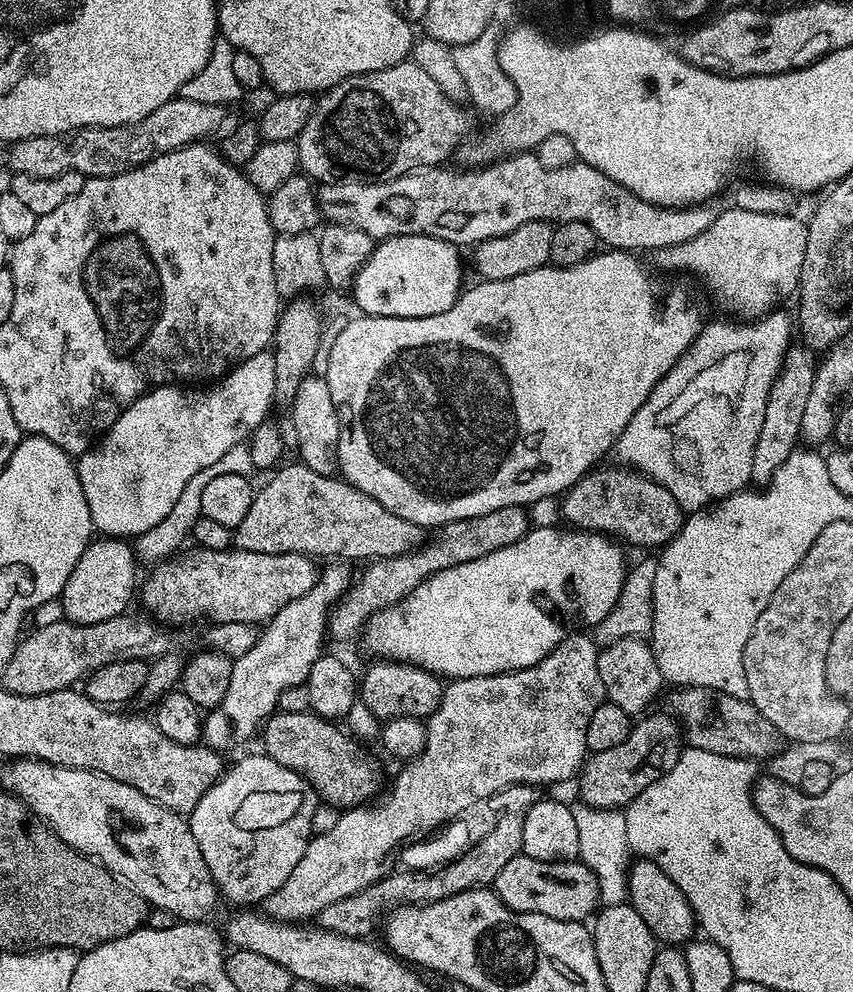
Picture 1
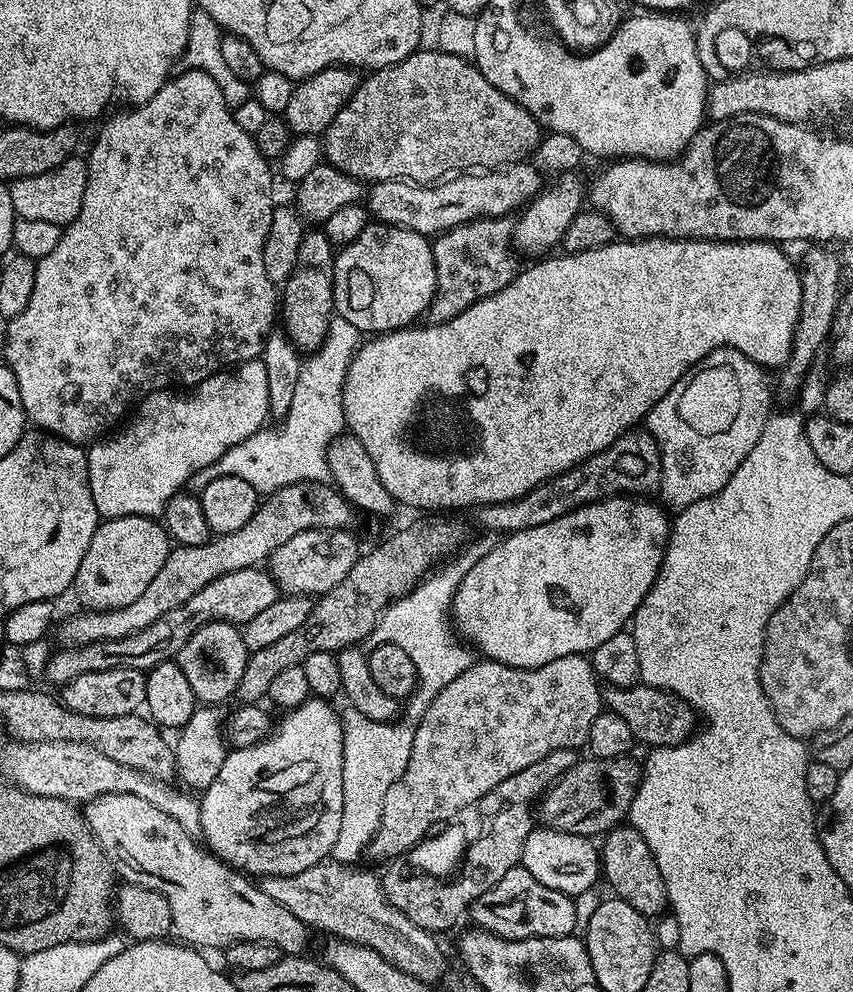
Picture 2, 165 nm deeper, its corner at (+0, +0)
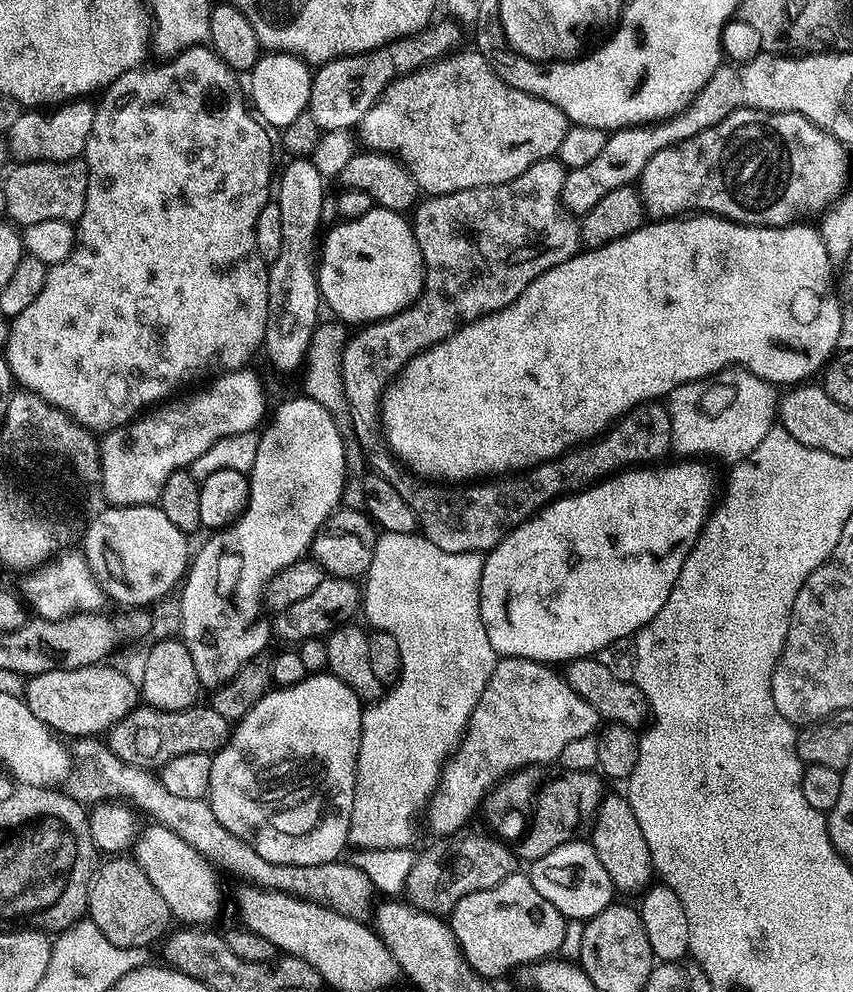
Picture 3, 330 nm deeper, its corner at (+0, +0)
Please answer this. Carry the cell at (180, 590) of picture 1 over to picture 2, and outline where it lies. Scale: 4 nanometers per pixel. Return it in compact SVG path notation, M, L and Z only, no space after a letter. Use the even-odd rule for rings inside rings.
M315 528L302 530L294 534L290 542L282 542L282 546L278 546L266 561L276 587L289 596L309 598L319 598L334 590L334 586L354 570L362 555L362 547L350 533L342 528Z

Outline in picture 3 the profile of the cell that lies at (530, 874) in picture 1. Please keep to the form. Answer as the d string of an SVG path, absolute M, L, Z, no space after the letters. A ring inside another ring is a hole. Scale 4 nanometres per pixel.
M513 874L490 890L466 894L450 913L450 927L466 962L479 976L504 976L519 964L535 965L562 946L565 917L538 890L527 875Z

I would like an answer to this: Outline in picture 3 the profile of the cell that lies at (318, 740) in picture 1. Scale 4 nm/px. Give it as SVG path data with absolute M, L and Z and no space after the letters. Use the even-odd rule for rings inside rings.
M147 706L133 708L126 718L122 718L116 725L108 729L106 743L108 749L122 762L134 768L145 768L147 770L163 770L171 760L182 758L188 754L207 756L215 754L228 743L230 735L229 721L224 720L220 714L210 706L193 706L186 710L171 712L170 710L158 710Z

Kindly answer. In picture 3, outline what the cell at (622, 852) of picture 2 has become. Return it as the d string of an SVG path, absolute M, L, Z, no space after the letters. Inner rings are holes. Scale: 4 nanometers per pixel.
M608 794L601 799L600 806L596 810L596 818L590 825L591 832L592 849L598 854L598 862L606 866L606 874L610 874L610 882L617 893L636 891L639 893L653 883L654 869L650 846L646 846L642 826L638 826L638 818L634 818L634 810L623 795Z

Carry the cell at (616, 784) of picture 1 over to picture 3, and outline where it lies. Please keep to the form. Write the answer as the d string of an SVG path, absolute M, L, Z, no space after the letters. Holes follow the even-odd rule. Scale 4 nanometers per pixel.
M577 770L573 776L564 776L564 780L556 780L556 784L548 784L544 788L544 796L540 796L540 812L536 812L536 828L529 832L524 832L524 841L520 844L520 856L525 862L531 862L550 854L558 846L568 843L577 835L579 828L587 829L596 818L596 810L600 806L600 801L605 795L606 789L603 788L601 777L592 770Z

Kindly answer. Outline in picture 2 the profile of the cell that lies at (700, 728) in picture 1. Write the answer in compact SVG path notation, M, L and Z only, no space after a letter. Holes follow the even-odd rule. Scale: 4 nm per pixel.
M641 682L634 688L605 687L602 700L607 711L618 714L618 718L626 718L626 726L630 726L633 737L644 744L652 744L653 749L666 748L683 744L697 731L697 713L692 705L677 698L671 692L663 692L660 688L649 688Z

